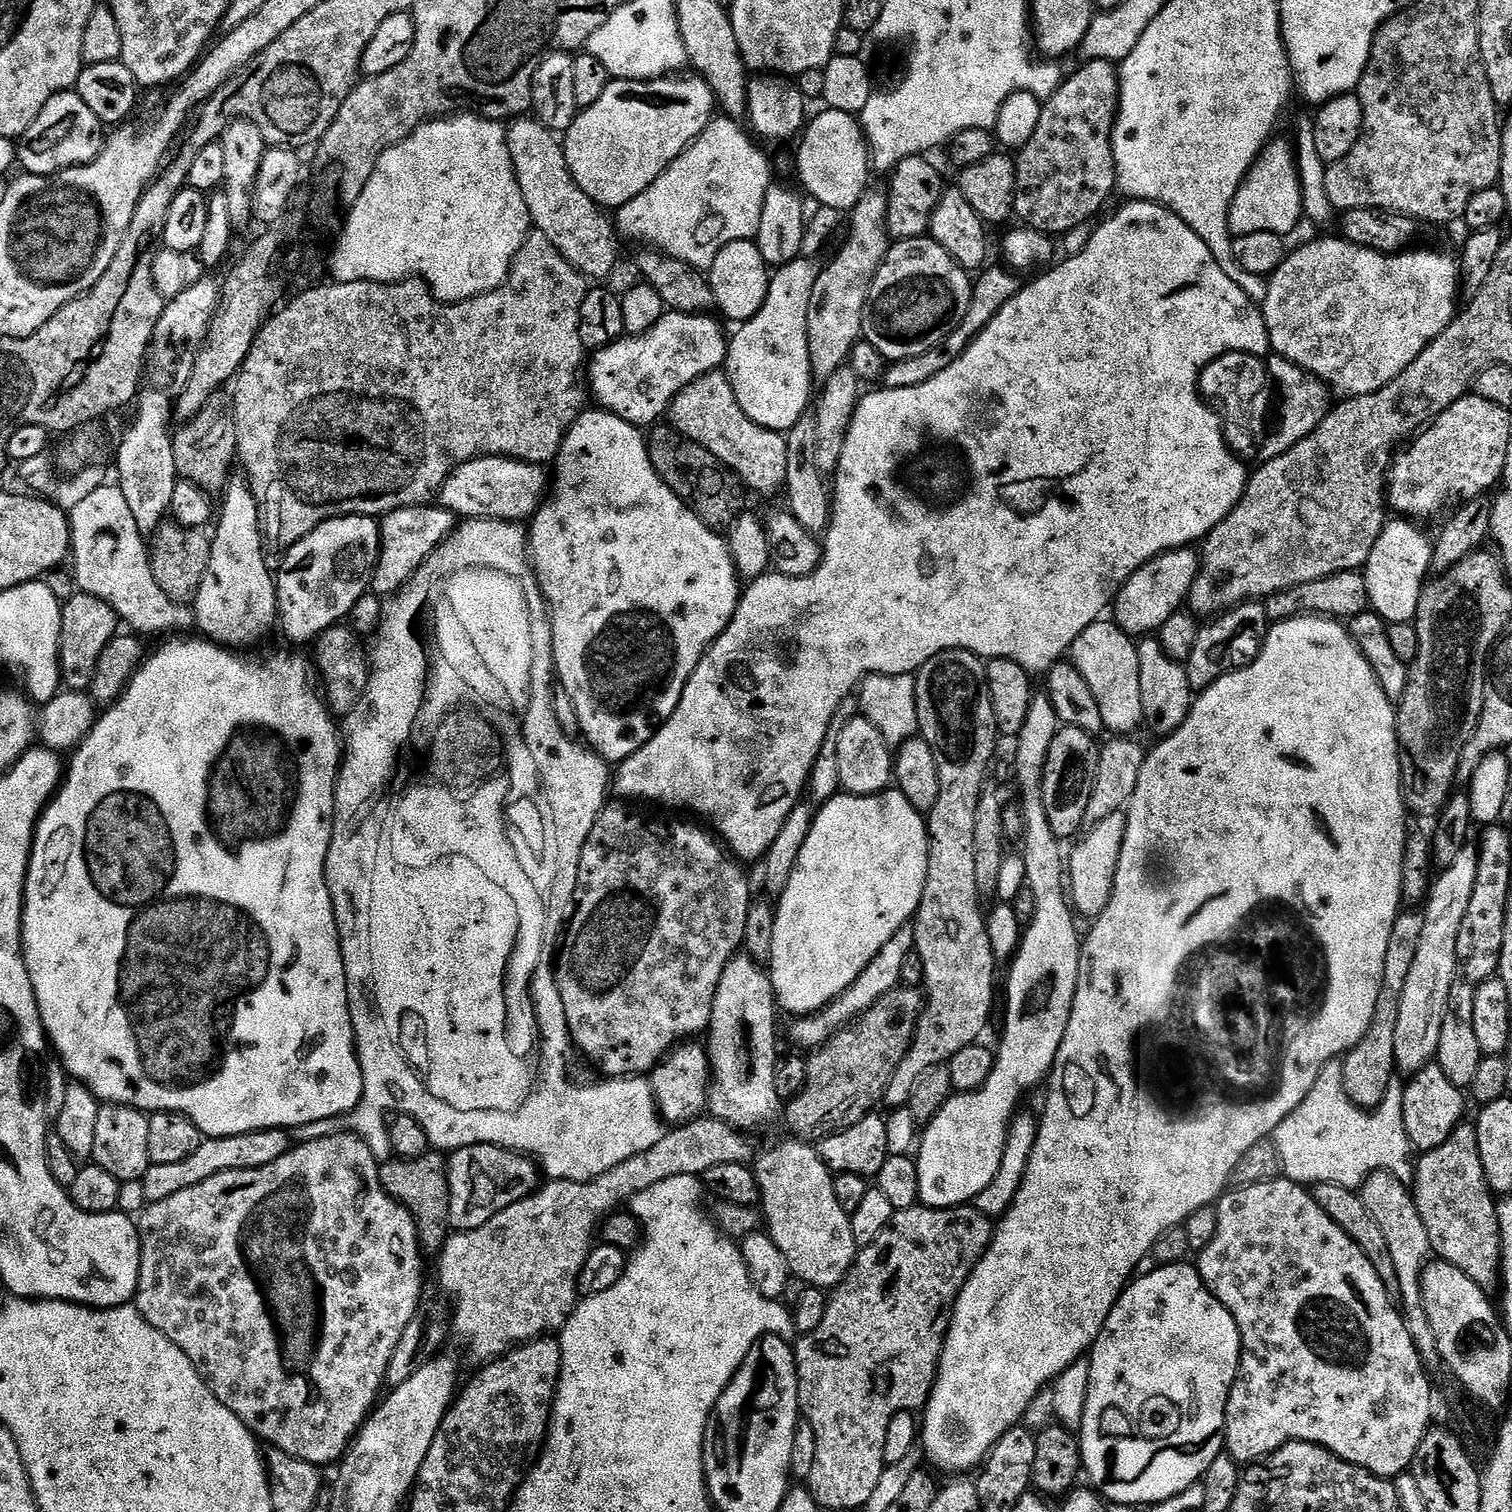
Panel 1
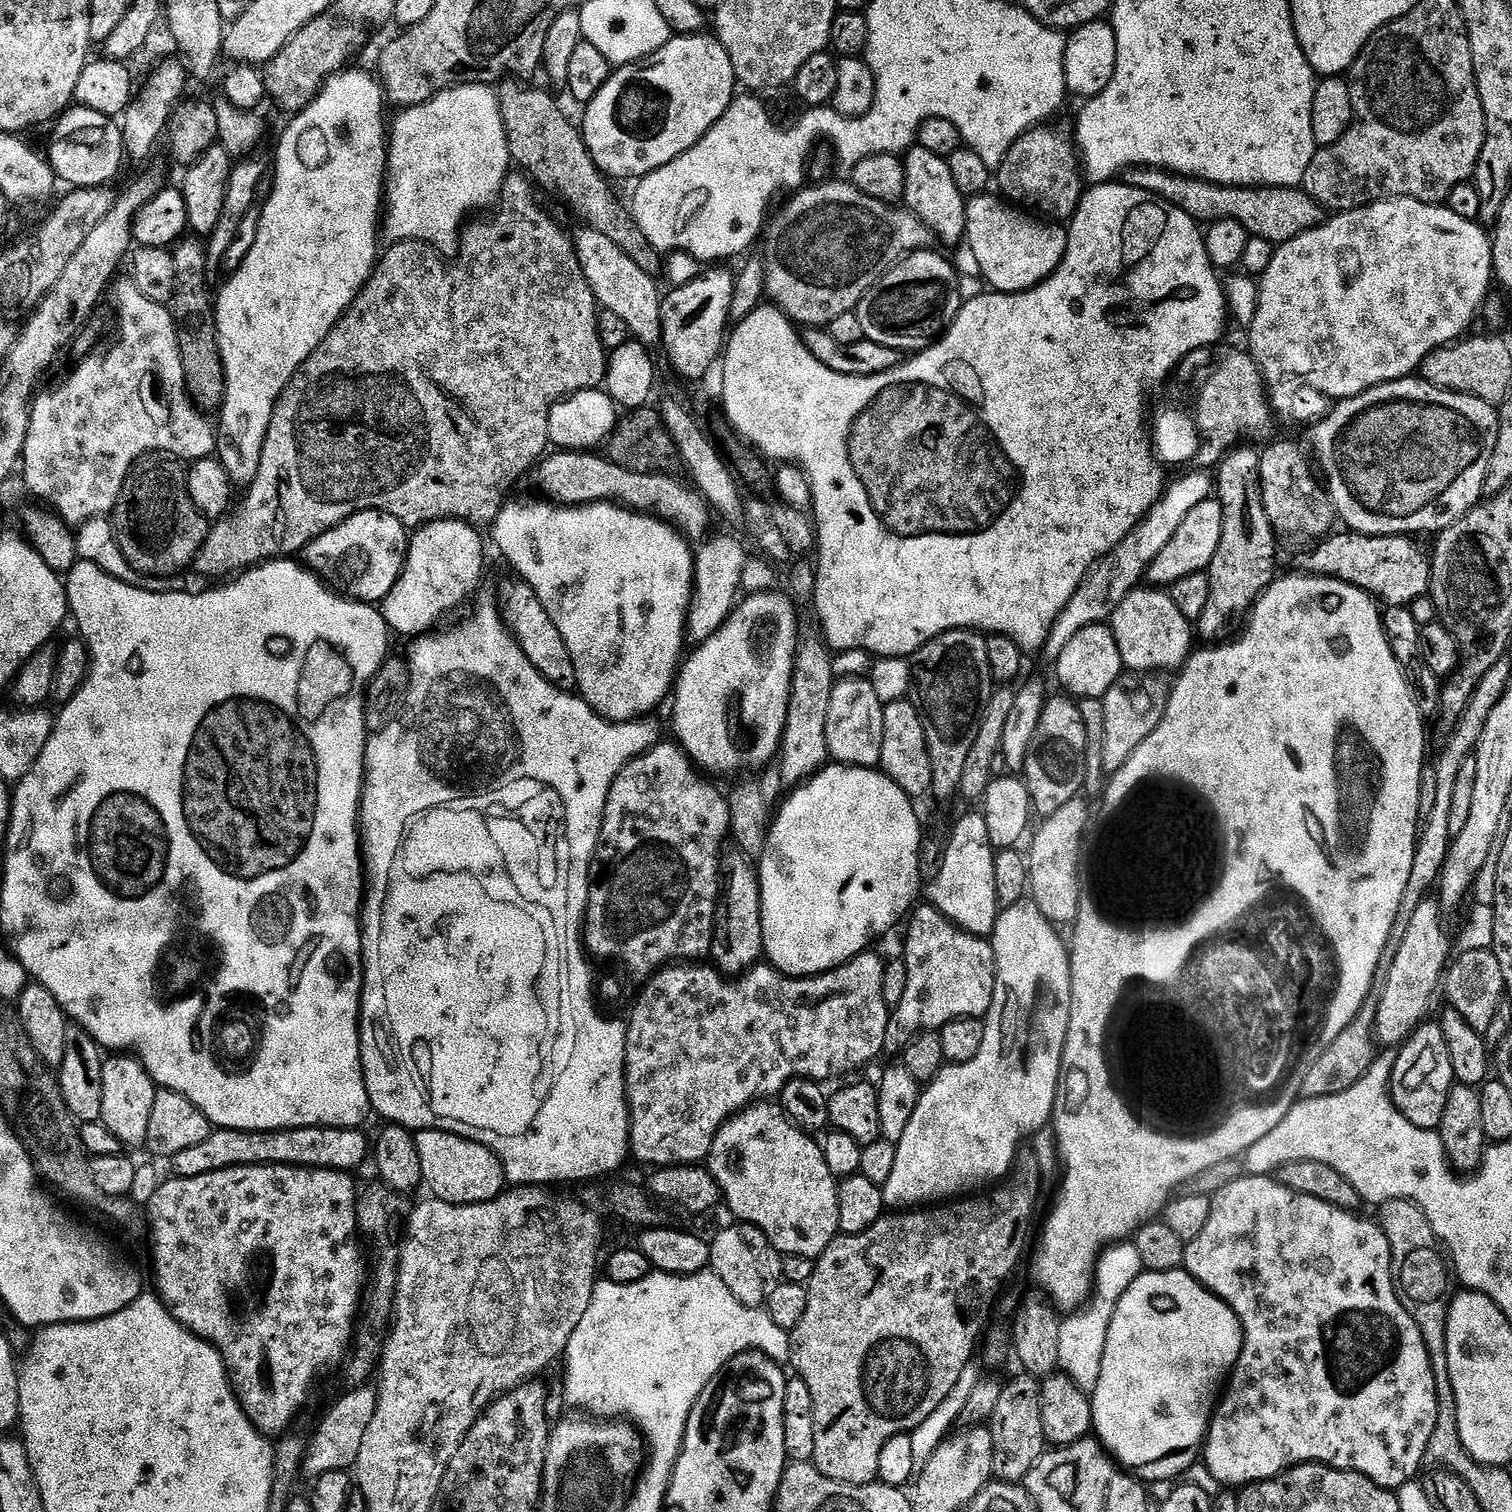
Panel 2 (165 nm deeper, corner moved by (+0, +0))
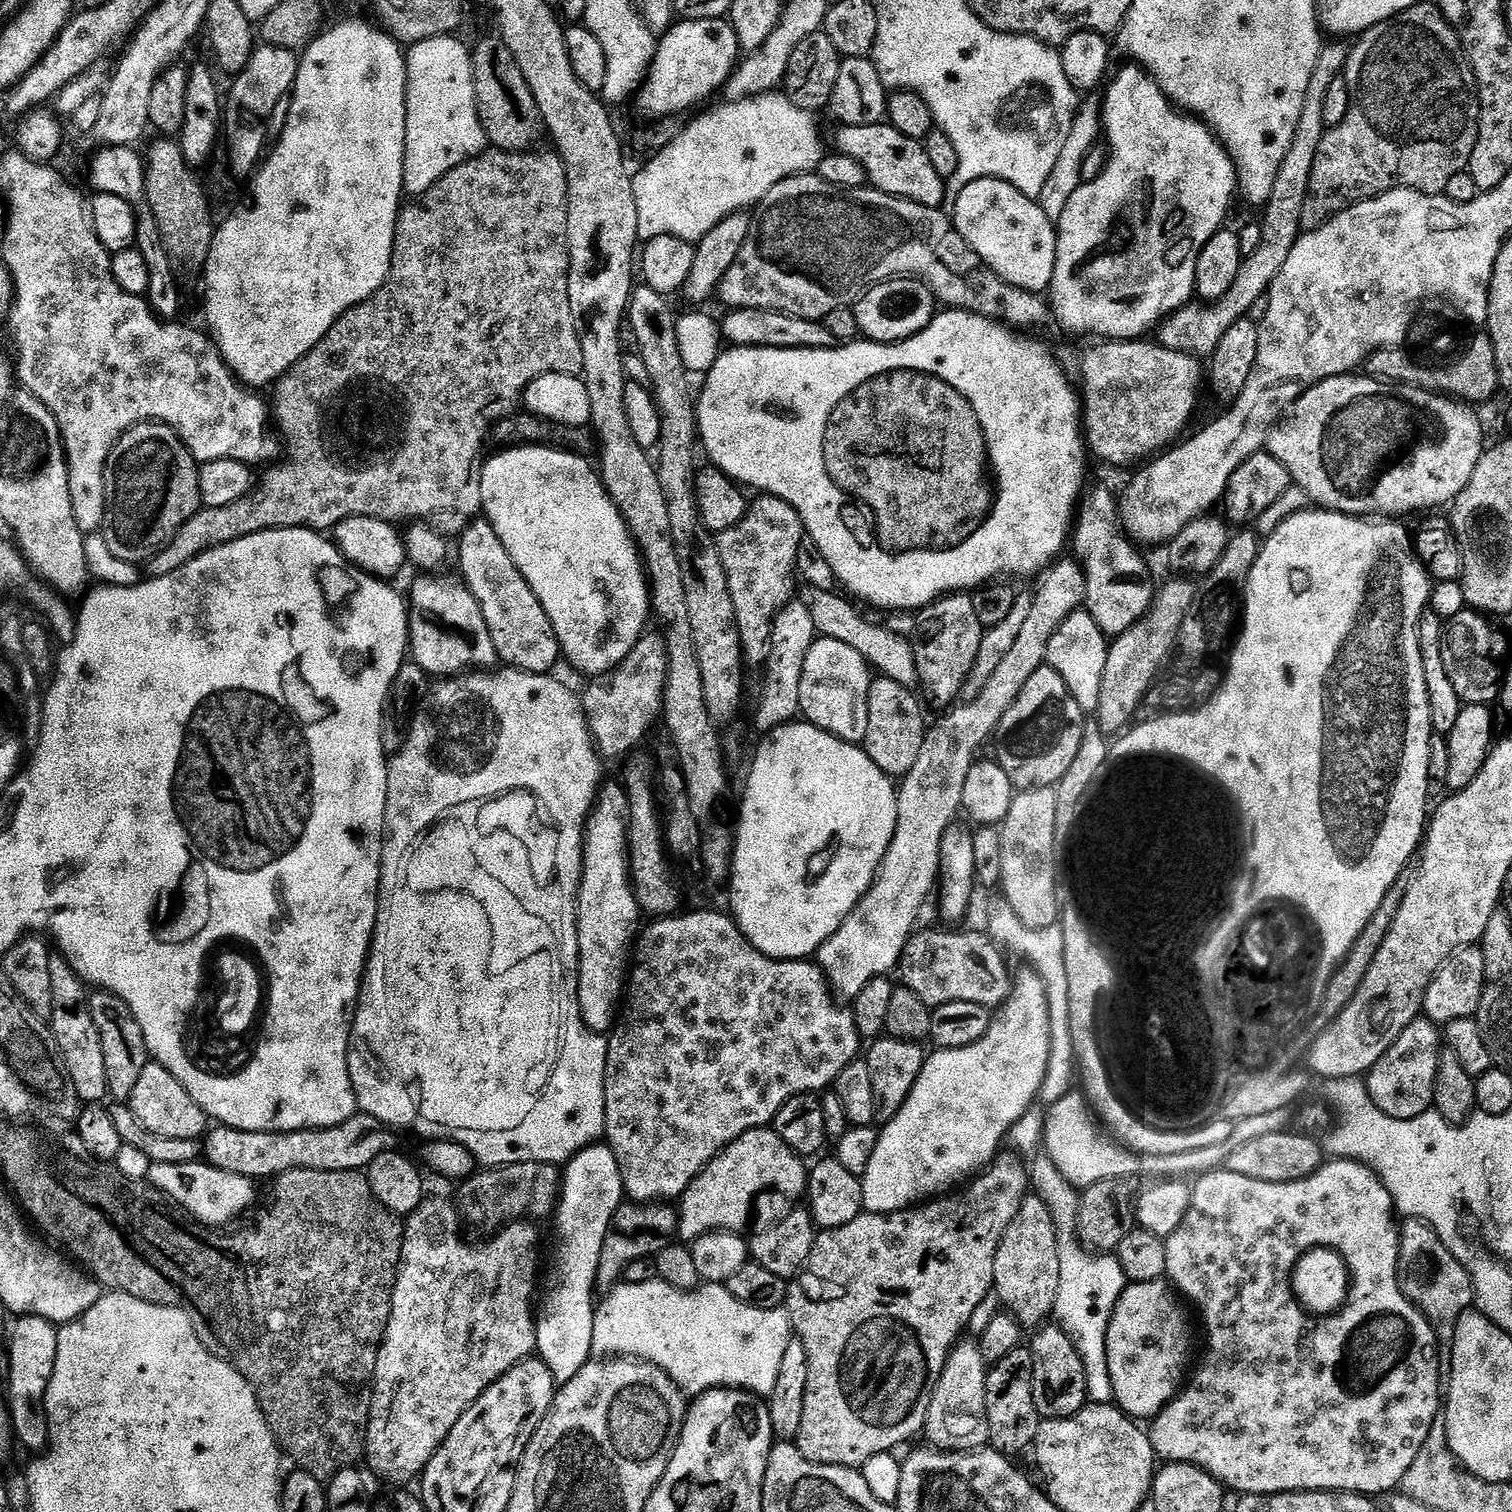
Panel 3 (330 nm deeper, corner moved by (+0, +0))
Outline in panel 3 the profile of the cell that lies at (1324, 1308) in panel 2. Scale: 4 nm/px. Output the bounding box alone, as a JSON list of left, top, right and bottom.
[1147,1158,1442,1498]

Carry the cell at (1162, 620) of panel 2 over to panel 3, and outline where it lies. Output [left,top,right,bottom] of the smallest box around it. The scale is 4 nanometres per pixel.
[1074,488,1158,638]

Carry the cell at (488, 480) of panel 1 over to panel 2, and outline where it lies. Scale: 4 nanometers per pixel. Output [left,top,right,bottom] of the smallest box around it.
[534,450,714,542]

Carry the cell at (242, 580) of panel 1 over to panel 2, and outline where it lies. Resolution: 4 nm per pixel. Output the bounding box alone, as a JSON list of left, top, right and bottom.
[214,66,390,486]

